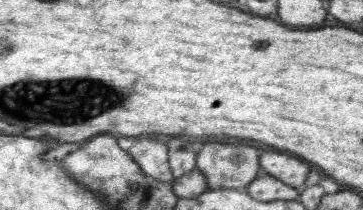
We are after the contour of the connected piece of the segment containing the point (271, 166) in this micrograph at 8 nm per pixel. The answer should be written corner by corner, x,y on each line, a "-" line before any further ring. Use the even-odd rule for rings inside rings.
275,151
261,153
259,161
262,173
271,175
295,189
301,188
310,173
307,163
303,163
295,157
289,157
289,155
275,153

